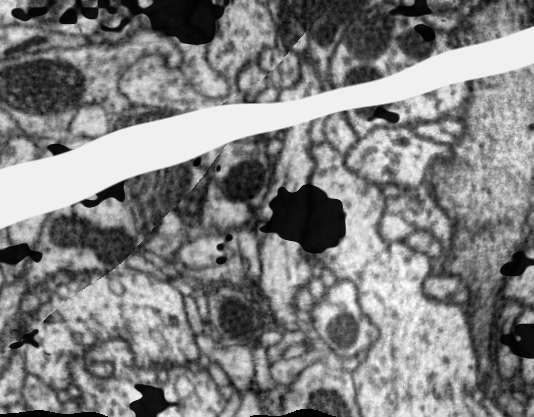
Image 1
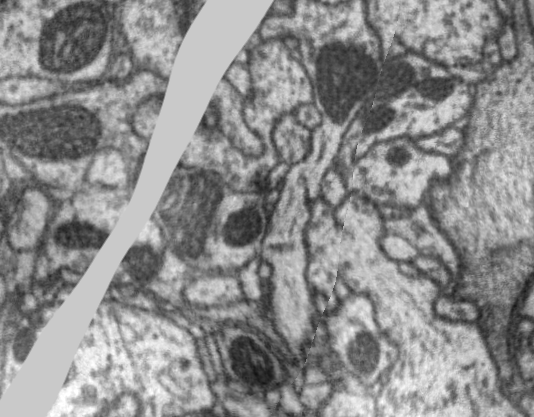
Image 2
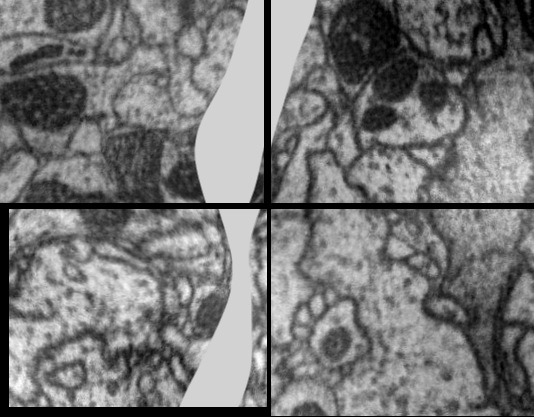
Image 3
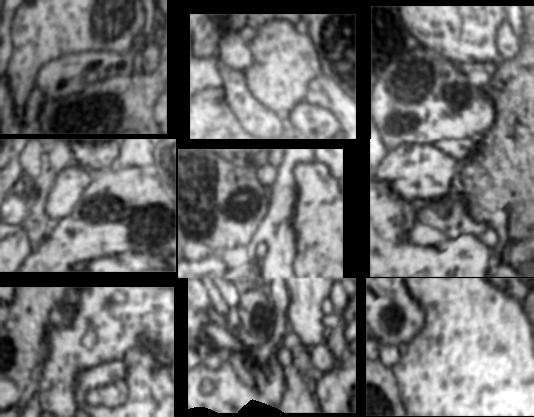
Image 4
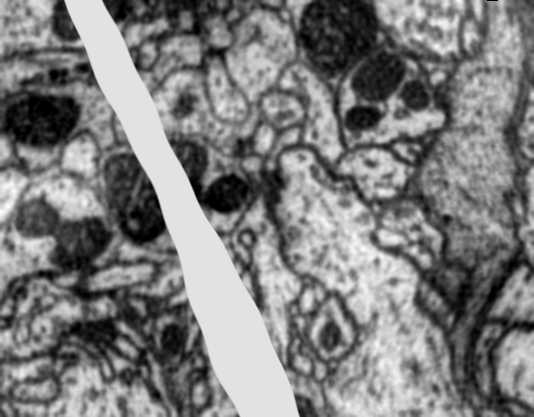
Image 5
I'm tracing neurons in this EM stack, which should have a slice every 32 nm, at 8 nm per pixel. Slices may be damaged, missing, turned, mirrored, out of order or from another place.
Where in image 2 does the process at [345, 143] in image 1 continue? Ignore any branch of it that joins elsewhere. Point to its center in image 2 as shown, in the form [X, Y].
[334, 191]

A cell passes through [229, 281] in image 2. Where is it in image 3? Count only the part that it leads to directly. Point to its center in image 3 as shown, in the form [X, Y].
[191, 242]

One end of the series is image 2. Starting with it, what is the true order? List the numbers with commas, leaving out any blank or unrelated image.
2, 1, 3, 4, 5

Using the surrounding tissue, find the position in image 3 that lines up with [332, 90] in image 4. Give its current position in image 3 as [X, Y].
[330, 78]

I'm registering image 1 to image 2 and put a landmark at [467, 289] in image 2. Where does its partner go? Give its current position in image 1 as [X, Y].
[455, 263]

